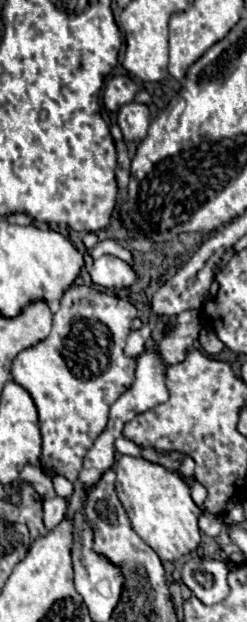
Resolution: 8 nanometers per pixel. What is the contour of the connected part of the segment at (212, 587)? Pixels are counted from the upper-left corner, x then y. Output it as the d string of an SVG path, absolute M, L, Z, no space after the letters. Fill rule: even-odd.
M194 556L182 568L182 580L202 604L218 604L228 596L228 568L218 560Z

